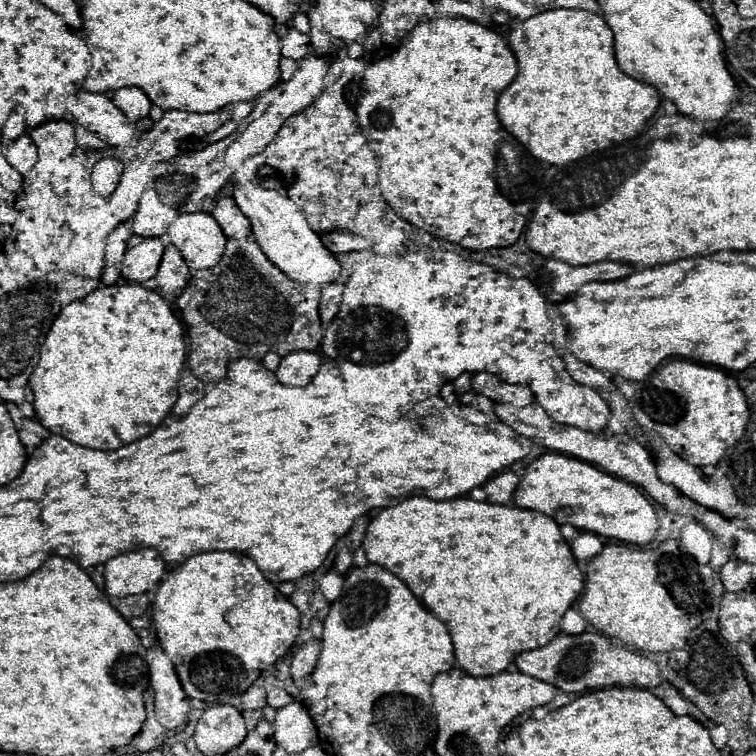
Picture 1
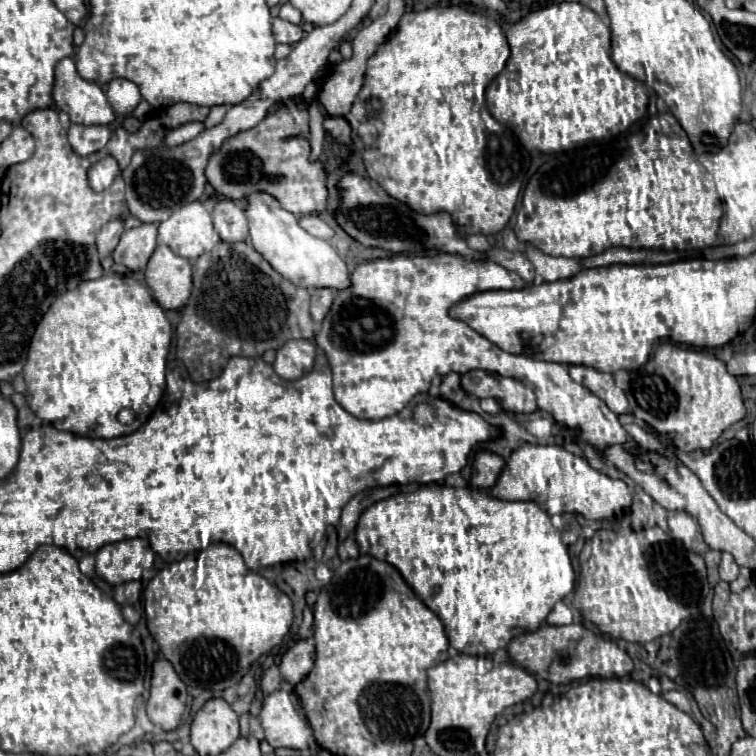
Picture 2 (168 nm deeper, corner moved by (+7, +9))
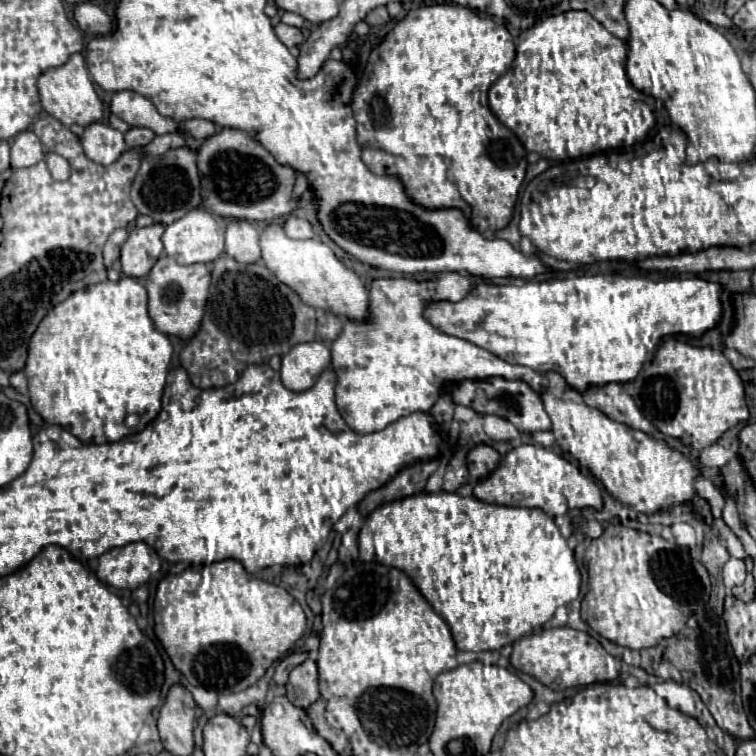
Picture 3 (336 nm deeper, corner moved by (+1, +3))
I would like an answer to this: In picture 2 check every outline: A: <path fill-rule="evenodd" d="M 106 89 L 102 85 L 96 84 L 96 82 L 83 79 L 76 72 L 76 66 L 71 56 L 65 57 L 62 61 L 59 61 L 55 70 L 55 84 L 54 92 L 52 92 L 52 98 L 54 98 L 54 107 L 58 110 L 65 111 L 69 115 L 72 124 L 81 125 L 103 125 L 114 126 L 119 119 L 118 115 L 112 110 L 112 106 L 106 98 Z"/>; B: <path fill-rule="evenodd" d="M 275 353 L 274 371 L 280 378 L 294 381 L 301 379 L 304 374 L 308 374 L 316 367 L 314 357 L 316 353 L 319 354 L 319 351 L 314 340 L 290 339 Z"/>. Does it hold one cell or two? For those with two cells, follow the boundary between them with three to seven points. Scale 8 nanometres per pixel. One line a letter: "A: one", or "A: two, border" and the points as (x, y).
A: one
B: one

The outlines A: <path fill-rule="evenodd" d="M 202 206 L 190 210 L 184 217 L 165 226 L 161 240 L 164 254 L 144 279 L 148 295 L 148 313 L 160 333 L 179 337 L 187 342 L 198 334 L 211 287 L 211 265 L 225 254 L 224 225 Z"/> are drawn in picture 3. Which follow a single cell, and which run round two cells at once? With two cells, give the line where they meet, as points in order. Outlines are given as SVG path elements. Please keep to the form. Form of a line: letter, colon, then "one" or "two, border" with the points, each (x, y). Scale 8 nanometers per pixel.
A: two, border (164, 254), (171, 256), (179, 264), (206, 263), (210, 265)

